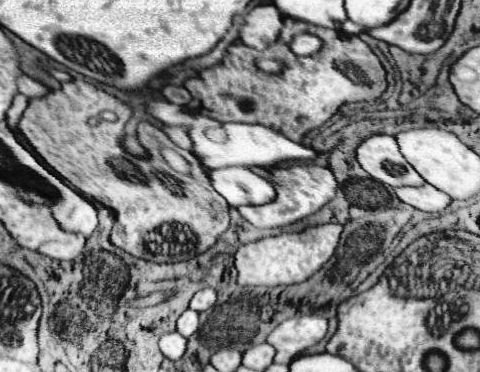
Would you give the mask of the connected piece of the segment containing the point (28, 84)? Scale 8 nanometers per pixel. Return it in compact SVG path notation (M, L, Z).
M23 75L23 77L19 77L19 91L23 93L23 95L27 95L27 97L35 97L35 95L45 95L45 93L49 93L49 89L43 85L43 83L39 83L39 81L35 81L35 79L31 79L31 77L27 77L27 75Z

